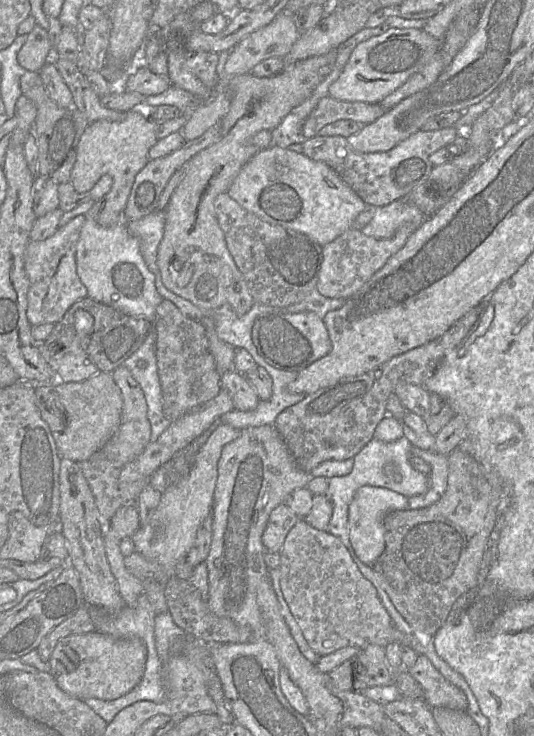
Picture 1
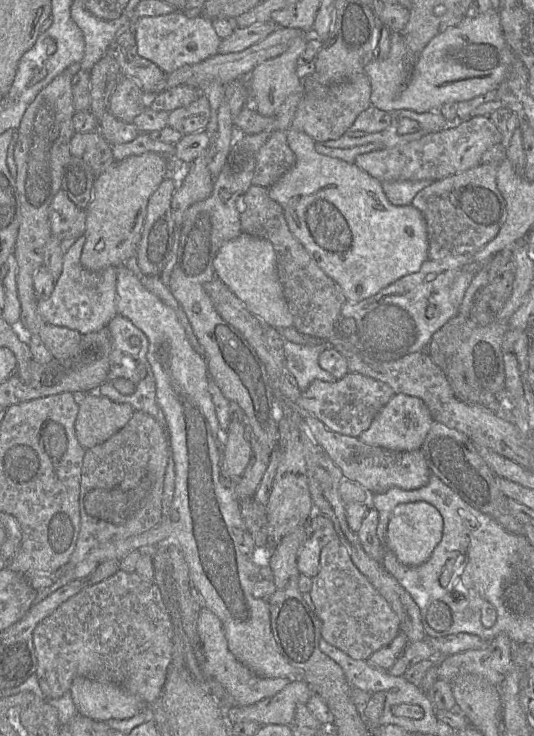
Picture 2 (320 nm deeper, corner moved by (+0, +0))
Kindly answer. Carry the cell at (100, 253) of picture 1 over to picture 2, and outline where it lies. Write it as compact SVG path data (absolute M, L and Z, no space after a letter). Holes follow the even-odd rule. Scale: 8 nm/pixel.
M125 265L116 267L116 273L117 315L129 319L149 340L147 359L156 382L156 401L168 426L169 443L175 467L175 492L169 515L164 516L157 527L123 540L99 545L90 551L84 561L75 566L72 579L83 579L101 563L112 559L121 561L127 554L135 550L145 547L176 546L181 550L188 564L190 578L200 595L202 607L208 608L220 619L228 648L237 660L262 678L301 680L298 670L291 666L277 649L271 630L267 601L257 599L252 594L255 583L262 579L259 574L261 567L253 561L253 550L257 546L241 517L240 500L234 490L236 480L229 479L224 471L224 434L220 430L215 405L209 392L206 360L193 349L183 326L171 307L147 290Z

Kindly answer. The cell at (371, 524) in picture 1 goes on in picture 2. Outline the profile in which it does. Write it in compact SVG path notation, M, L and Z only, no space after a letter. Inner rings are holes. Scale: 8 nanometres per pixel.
M426 502L397 505L387 525L387 546L405 566L419 566L431 556L443 534L443 518L438 510Z

